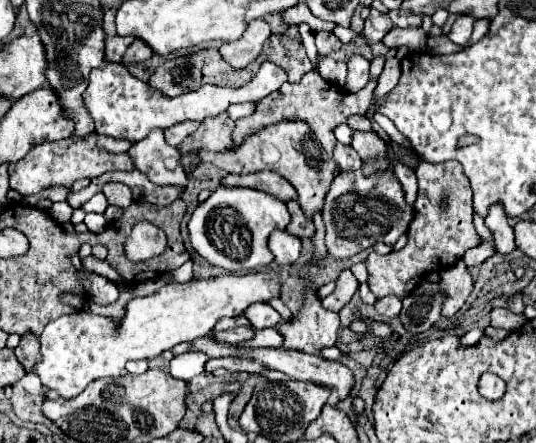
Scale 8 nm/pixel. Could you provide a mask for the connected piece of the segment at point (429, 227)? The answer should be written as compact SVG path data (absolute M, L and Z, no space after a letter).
M420 162L416 168L418 198L414 204L416 218L408 228L408 244L386 256L370 252L366 258L368 286L376 298L396 294L406 298L430 272L444 272L458 262L468 248L480 244L472 224L472 190L460 162L430 164Z

